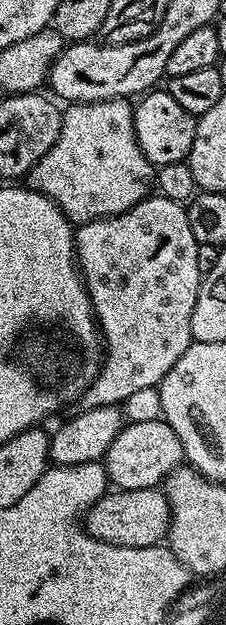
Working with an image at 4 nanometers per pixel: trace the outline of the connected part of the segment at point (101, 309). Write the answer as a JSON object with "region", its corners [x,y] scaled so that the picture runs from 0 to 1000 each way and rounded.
{"region":[[[673,312],[606,325],[571,338],[513,347],[451,347],[345,362],[323,373],[332,414],[385,470],[403,474],[412,506],[434,518],[465,570],[438,597],[403,608],[389,622],[367,624],[367,654],[522,650],[588,626],[624,619],[699,618],[730,606],[748,587],[819,568],[845,554],[845,518],[854,491],[872,491],[872,472],[889,438],[872,427],[872,395],[836,363],[836,344],[796,323]]]}

